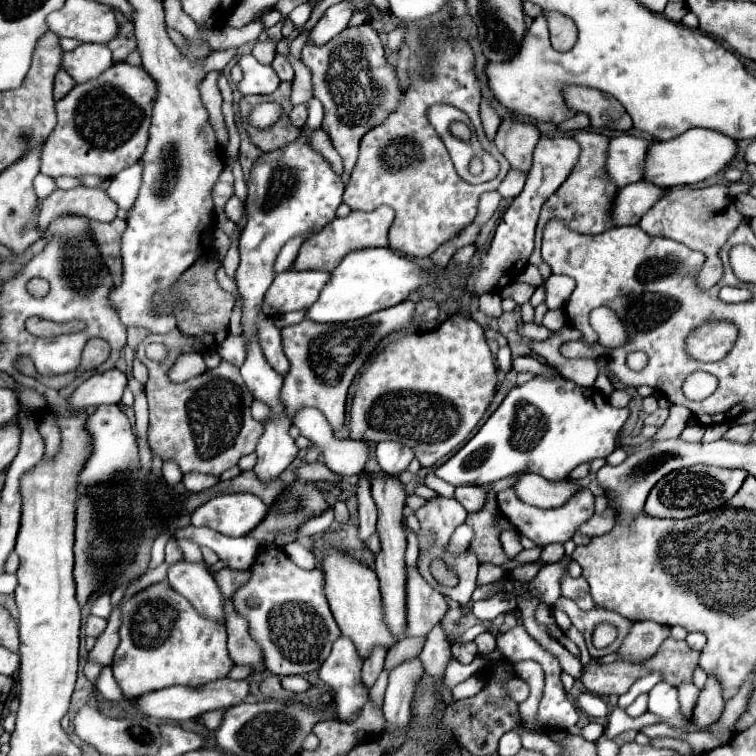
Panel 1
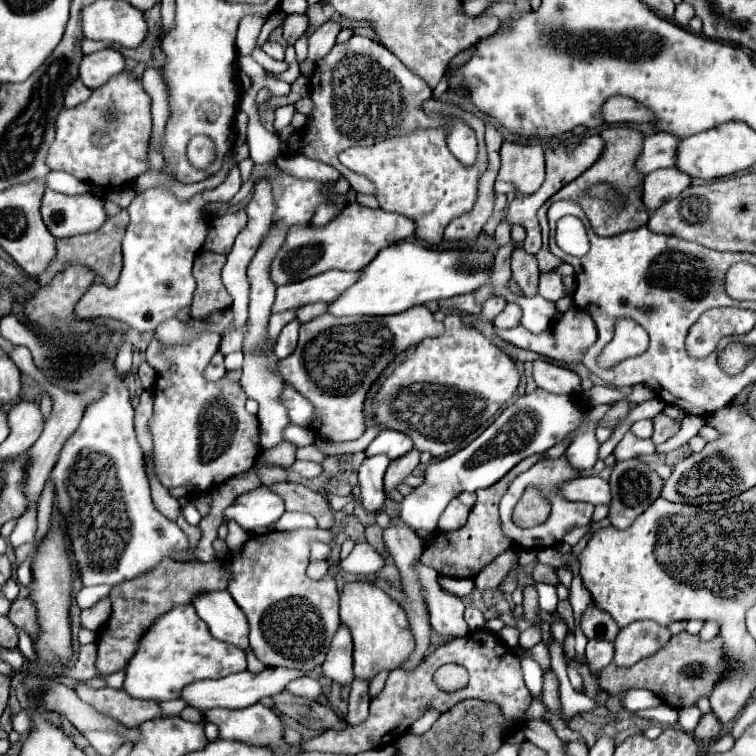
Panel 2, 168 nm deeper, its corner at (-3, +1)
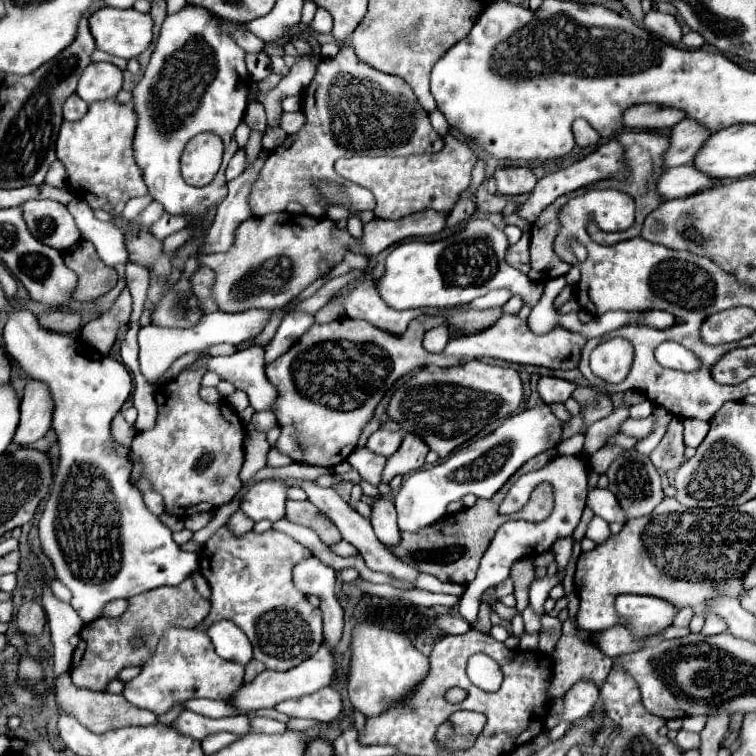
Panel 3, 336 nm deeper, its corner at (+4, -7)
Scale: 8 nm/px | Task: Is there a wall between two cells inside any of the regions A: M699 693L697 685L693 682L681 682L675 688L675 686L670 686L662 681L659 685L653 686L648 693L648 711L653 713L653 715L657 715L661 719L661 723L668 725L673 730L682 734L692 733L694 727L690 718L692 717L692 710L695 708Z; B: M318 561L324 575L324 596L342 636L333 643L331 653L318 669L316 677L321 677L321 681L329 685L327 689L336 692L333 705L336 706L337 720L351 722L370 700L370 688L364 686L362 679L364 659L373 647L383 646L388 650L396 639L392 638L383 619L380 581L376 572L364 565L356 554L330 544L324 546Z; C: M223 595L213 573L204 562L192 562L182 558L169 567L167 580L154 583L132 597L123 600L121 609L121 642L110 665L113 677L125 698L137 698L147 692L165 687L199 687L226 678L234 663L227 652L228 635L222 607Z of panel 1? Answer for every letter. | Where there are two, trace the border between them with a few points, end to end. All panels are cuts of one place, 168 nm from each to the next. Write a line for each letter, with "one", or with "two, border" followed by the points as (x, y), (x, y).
A: two, border (676, 688), (679, 709), (689, 719)
B: two, border (342, 636), (344, 635), (350, 640), (357, 653), (363, 659)
C: two, border (166, 581), (201, 614), (223, 620)

